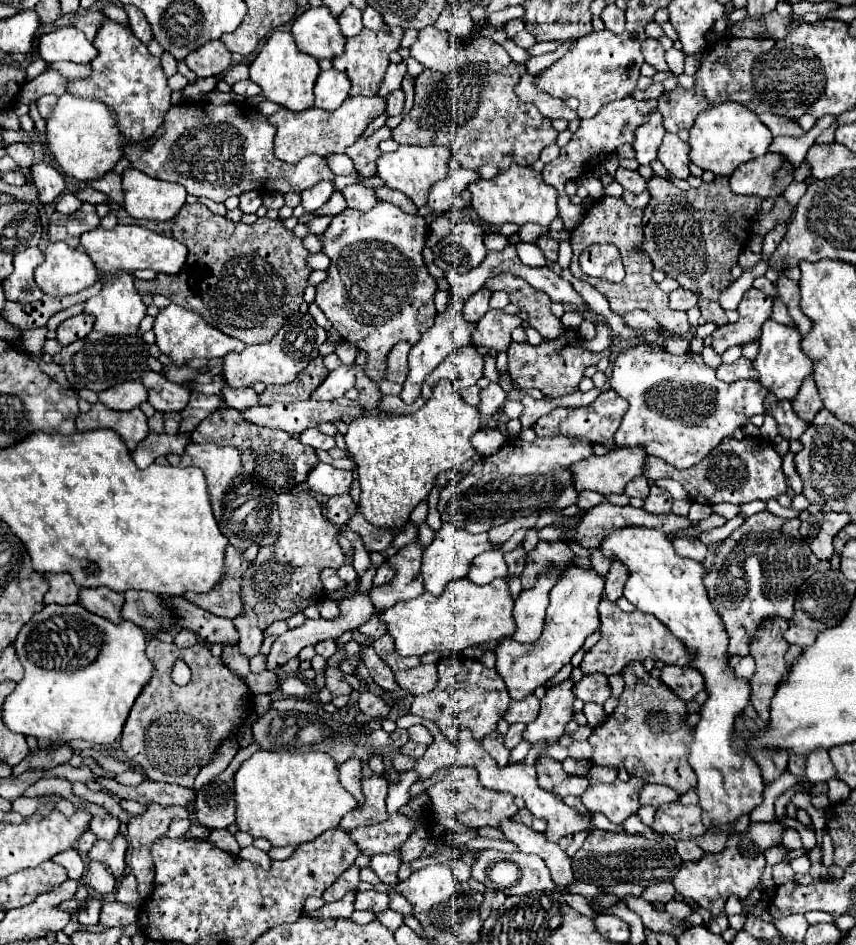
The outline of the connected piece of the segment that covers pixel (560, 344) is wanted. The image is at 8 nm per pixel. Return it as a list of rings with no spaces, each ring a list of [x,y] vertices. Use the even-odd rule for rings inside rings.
[[[565,329],[559,339],[543,341],[539,347],[533,347],[529,343],[523,343],[523,345],[513,343],[507,355],[509,355],[509,373],[515,385],[521,389],[535,387],[541,393],[551,395],[551,397],[561,397],[561,395],[569,395],[577,391],[579,381],[583,379],[585,367],[597,365],[599,359],[609,357],[607,353],[589,353],[581,349],[579,341],[581,341],[581,335],[575,329]]]

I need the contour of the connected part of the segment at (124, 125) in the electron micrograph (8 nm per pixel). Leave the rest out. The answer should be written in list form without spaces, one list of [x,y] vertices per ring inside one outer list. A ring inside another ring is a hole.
[[[105,19],[93,39],[97,57],[91,61],[93,73],[87,79],[71,79],[67,91],[77,97],[99,99],[117,113],[119,129],[129,141],[149,139],[163,123],[167,109],[171,107],[171,89],[161,69],[161,61],[149,53],[149,49],[129,31],[129,27]]]

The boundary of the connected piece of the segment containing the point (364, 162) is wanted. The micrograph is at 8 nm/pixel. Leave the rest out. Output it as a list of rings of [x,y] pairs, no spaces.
[[[367,137],[367,139],[355,141],[351,147],[347,147],[345,153],[355,163],[355,171],[359,173],[359,177],[369,179],[369,177],[377,175],[377,157],[381,155],[379,143],[383,139],[389,139],[389,137]]]

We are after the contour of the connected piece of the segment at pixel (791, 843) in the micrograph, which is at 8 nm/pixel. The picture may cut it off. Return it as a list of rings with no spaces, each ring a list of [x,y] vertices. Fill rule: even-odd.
[[[789,827],[783,831],[783,843],[787,849],[803,849],[799,833],[795,829],[789,829]]]

